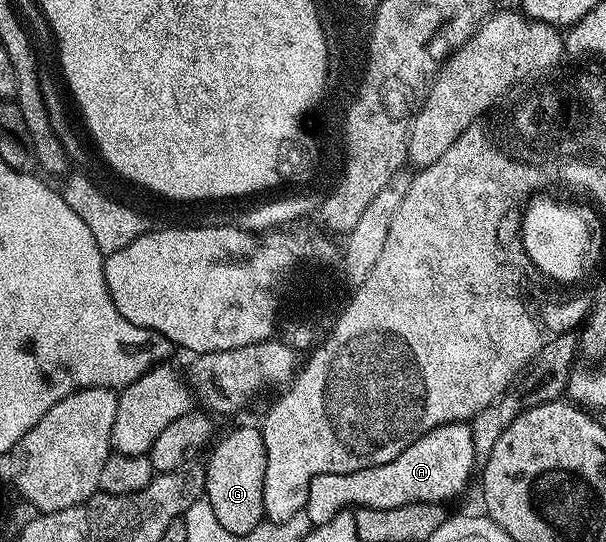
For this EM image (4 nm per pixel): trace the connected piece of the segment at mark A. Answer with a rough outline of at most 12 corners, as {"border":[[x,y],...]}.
{"border":[[468,423],[399,458],[311,478],[303,513],[449,502],[474,479]]}

